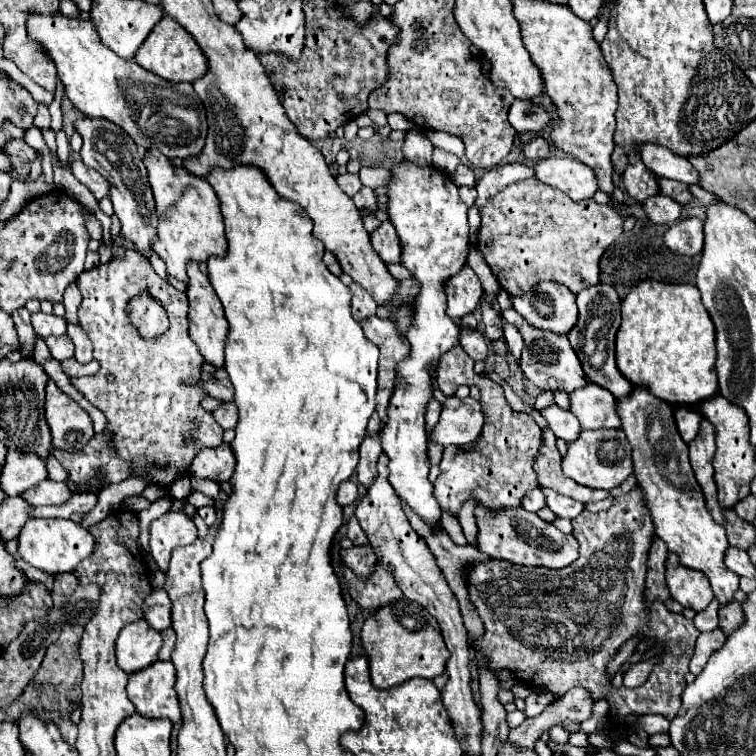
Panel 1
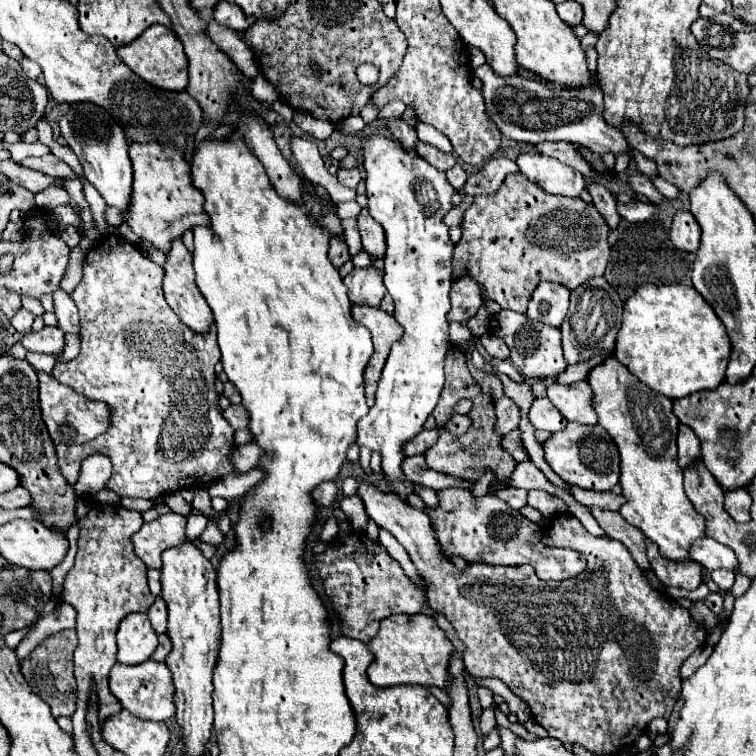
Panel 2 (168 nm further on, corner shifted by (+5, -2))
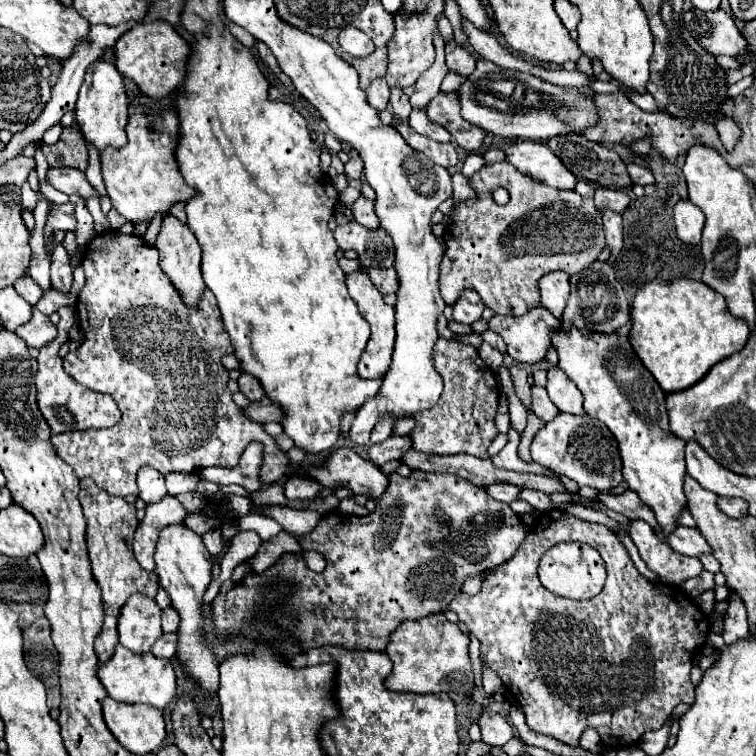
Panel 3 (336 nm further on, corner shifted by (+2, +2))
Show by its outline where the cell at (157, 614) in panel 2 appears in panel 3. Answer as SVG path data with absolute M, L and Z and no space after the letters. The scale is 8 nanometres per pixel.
M166 608L162 612L162 630L170 634L170 632L178 632L178 626L180 626L180 614L176 614L174 608Z

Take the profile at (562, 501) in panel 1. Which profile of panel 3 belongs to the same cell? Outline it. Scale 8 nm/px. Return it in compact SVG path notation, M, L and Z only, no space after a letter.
M524 488L524 490L520 490L520 498L526 500L532 508L536 508L536 510L540 510L540 512L546 512L546 510L552 508L552 506L550 506L550 496L544 494L544 492L538 492L538 490L528 490L528 488Z

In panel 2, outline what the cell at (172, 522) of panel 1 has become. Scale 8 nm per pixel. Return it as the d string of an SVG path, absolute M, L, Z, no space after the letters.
M175 512L161 514L153 522L145 522L139 532L133 534L133 544L137 556L149 566L149 568L161 568L161 554L169 546L179 546L187 542L185 536L185 524L187 518Z

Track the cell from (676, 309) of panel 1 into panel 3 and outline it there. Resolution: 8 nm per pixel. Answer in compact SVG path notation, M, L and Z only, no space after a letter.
M700 280L646 282L632 302L630 316L634 324L628 338L664 392L678 392L696 384L718 360L742 350L750 336L748 324L728 312L724 296Z

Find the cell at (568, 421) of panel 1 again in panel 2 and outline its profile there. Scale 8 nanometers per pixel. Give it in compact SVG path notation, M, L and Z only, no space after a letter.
M535 398L527 416L537 430L547 430L551 434L561 432L567 426L567 420L559 414L559 410L547 398Z

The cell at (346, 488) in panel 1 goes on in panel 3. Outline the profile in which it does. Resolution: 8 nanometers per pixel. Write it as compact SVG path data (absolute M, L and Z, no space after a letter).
M290 476L284 490L288 500L312 500L322 490L322 486L306 476Z

